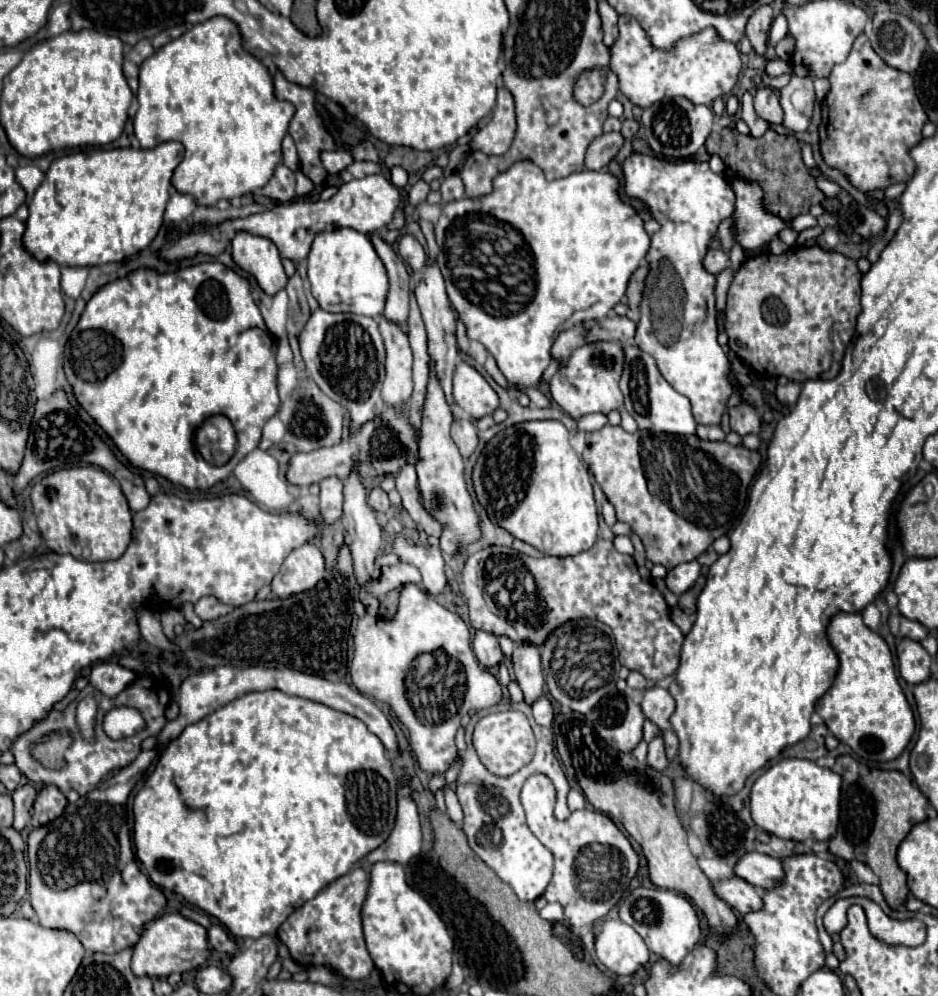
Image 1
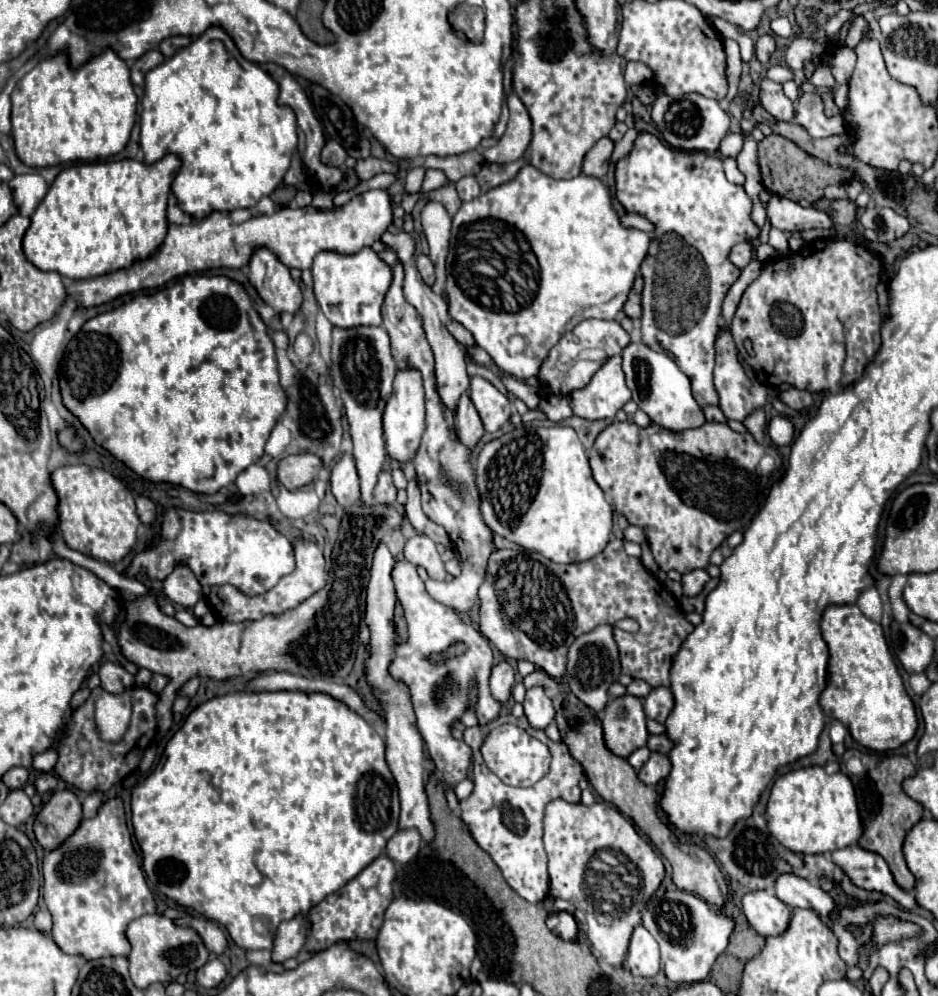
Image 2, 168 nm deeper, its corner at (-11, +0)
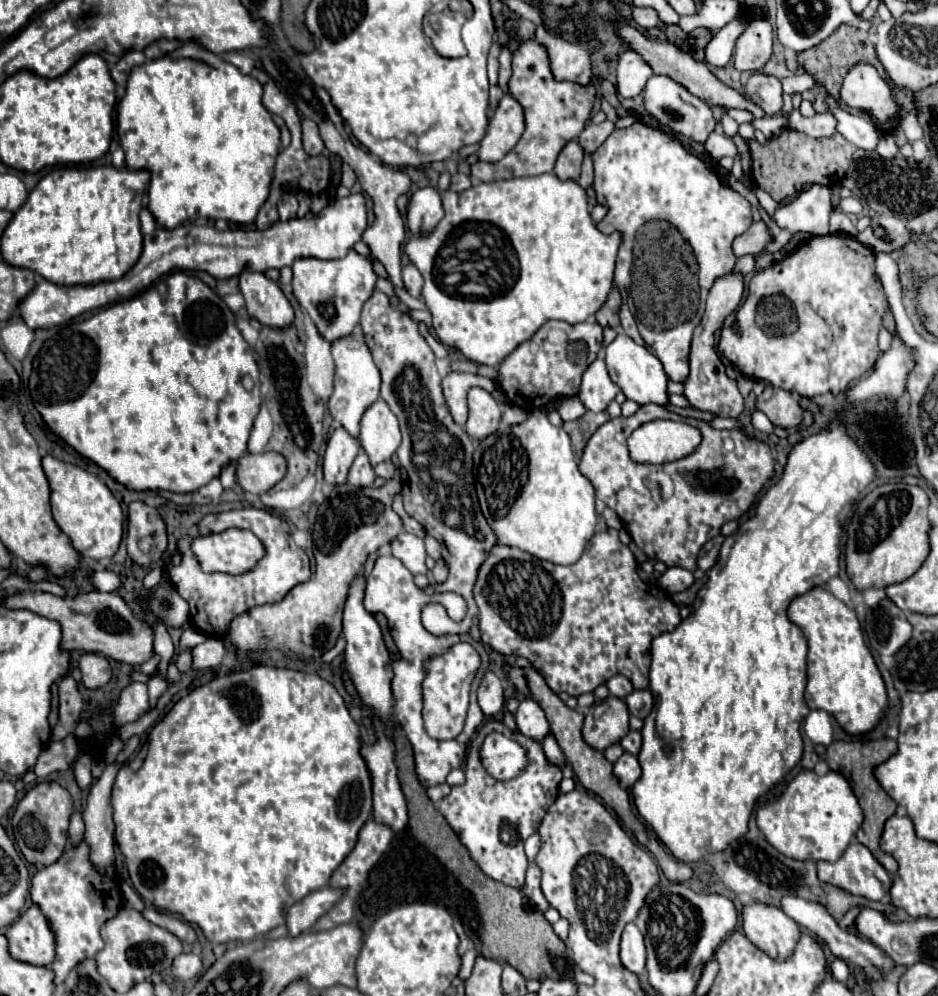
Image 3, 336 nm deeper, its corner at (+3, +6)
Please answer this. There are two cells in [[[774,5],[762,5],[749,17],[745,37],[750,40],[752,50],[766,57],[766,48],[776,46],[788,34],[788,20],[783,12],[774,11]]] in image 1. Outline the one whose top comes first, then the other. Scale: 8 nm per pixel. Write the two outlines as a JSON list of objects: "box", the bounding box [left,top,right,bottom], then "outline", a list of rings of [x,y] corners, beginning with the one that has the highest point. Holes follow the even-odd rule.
[{"box":[745,5,776,57],"outline":[[[762,5],[762,7],[756,9],[754,14],[749,17],[745,28],[745,37],[750,40],[752,50],[756,51],[762,57],[768,55],[766,52],[766,48],[769,49],[767,44],[767,41],[769,41],[768,36],[772,20],[776,16],[776,11],[772,13],[774,8],[774,5]]]},{"box":[767,11,789,47],"outline":[[[778,11],[775,19],[772,20],[770,34],[768,36],[769,41],[767,41],[768,46],[774,47],[781,39],[784,39],[788,34],[788,27],[789,24],[786,16],[783,12]]]}]

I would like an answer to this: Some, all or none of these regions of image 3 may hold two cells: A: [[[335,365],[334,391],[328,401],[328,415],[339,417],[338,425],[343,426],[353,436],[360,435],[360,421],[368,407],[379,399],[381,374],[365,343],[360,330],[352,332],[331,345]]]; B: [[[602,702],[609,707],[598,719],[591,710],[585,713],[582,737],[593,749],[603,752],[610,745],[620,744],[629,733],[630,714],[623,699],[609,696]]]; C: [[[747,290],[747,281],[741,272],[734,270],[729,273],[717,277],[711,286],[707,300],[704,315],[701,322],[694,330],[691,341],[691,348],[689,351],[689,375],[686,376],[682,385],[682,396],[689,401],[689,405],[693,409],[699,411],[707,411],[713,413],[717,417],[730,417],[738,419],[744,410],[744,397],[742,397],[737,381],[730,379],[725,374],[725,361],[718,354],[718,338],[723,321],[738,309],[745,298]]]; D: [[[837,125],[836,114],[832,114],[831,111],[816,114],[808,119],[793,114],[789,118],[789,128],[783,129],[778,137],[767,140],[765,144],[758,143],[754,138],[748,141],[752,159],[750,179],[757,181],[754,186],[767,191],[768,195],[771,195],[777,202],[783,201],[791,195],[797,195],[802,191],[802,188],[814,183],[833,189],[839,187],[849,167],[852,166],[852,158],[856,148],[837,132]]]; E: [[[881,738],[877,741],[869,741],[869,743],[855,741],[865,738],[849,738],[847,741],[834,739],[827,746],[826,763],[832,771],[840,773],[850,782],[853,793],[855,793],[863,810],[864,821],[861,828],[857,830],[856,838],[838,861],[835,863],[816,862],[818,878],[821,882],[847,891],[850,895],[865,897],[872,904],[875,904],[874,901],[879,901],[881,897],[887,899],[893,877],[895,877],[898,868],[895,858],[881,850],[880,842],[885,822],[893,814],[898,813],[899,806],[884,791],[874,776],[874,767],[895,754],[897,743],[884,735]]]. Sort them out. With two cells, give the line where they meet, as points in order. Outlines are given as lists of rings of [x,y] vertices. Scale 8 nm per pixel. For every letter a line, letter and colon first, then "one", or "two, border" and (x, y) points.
A: one
B: one
C: one
D: two, border (789, 128), (791, 127), (814, 137), (831, 137), (837, 133)
E: two, border (854, 839), (860, 842), (892, 877)

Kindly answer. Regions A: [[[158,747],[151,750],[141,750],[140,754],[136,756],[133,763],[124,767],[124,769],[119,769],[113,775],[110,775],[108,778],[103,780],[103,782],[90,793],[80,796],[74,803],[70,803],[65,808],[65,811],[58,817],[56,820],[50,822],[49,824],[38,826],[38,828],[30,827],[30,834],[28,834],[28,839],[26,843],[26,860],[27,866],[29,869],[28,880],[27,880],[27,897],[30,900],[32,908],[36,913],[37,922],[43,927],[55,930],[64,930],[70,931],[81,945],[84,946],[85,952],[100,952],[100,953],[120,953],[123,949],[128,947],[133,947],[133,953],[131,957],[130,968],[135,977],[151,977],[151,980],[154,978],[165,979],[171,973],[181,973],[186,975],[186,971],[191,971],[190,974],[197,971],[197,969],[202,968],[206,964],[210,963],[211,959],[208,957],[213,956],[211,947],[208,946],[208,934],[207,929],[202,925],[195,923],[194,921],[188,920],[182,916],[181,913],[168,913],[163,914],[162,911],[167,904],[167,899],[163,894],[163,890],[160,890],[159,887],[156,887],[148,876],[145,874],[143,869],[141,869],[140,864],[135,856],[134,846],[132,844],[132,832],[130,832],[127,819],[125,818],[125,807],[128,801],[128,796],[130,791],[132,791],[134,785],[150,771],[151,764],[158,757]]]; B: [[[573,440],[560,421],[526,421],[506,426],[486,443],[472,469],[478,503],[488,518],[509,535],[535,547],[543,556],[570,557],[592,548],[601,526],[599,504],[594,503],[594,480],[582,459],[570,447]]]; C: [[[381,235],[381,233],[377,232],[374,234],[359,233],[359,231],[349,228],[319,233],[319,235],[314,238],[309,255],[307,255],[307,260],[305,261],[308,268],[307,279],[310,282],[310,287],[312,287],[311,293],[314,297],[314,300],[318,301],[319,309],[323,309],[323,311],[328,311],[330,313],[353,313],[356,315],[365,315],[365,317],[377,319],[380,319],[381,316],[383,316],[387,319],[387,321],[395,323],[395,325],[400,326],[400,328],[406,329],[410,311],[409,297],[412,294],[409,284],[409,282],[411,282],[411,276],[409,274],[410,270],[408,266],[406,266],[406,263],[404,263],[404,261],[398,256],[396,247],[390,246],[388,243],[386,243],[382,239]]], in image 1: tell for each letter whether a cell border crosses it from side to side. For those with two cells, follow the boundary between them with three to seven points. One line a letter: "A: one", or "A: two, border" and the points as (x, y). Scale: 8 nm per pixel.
A: two, border (161, 913), (152, 918), (143, 927), (139, 938), (133, 946)
B: one
C: two, border (370, 234), (371, 245), (383, 264), (388, 282), (382, 315)

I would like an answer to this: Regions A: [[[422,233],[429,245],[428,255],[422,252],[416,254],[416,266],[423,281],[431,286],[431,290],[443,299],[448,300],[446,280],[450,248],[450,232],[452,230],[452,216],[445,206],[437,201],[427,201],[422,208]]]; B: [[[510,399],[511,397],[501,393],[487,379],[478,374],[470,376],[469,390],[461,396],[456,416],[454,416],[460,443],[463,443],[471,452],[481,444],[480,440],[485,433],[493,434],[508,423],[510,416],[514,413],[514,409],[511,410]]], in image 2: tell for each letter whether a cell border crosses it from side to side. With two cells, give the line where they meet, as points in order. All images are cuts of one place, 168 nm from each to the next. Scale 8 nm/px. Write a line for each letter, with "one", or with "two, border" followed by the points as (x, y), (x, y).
A: two, border (428, 255), (435, 275), (432, 286)
B: two, border (468, 392), (468, 397), (478, 413), (483, 428), (487, 432)

